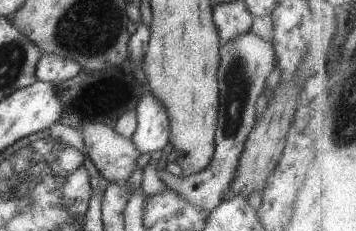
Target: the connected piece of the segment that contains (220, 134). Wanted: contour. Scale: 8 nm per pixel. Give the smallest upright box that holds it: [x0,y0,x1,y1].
[158,30,274,211]

